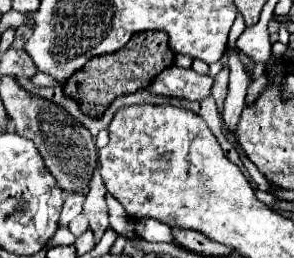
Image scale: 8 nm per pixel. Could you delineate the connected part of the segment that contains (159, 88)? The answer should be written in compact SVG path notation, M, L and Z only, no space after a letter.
M168 66L162 70L162 74L158 74L158 78L154 78L154 82L148 86L148 92L186 100L204 100L210 96L212 82L214 80L210 76L200 76L194 70Z

